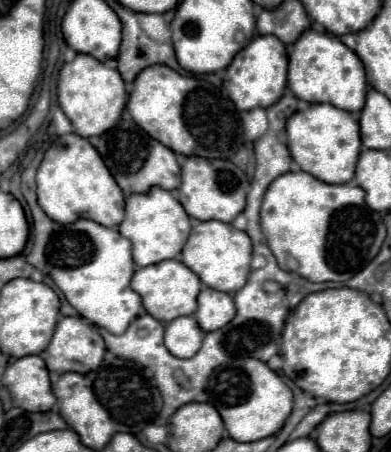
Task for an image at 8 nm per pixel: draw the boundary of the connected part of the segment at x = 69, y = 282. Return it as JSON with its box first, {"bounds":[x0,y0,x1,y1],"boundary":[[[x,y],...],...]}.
{"bounds":[48,218,146,334],"boundary":[[[84,218],[66,226],[56,226],[48,242],[48,264],[54,284],[80,316],[92,324],[112,334],[122,334],[134,318],[146,313],[140,296],[130,288],[136,270],[130,240],[122,238],[118,230]]]}

